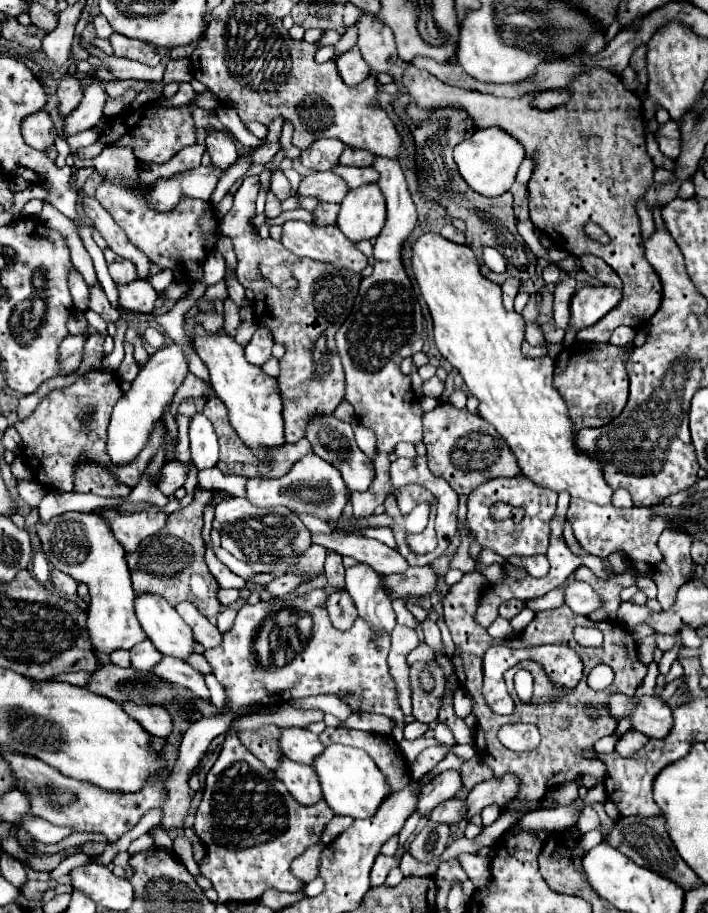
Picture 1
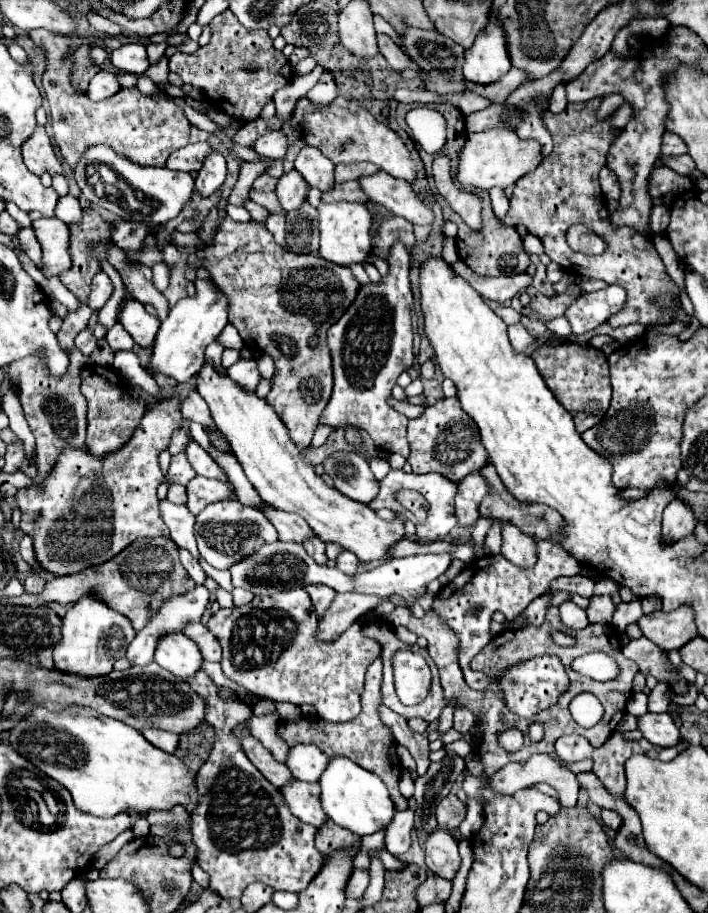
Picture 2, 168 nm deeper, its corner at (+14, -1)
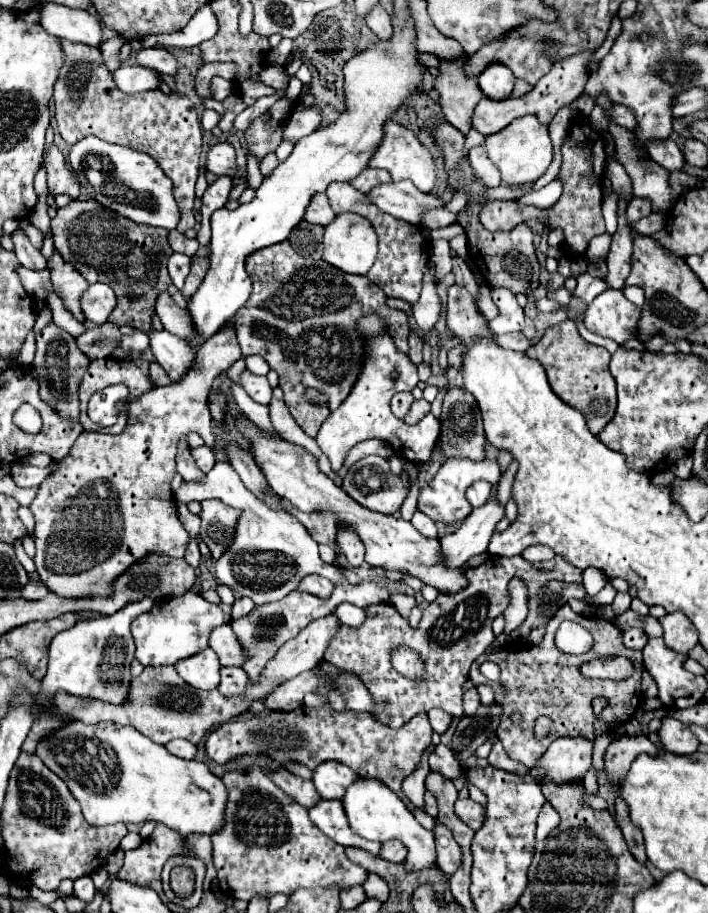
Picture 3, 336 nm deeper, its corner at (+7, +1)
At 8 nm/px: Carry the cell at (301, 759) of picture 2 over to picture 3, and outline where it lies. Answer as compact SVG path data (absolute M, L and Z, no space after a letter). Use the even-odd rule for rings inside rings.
M327 761L325 765L315 769L313 775L313 783L317 787L317 791L321 793L321 797L325 799L343 799L345 789L355 783L359 779L357 773L353 773L353 769L337 763L337 761Z

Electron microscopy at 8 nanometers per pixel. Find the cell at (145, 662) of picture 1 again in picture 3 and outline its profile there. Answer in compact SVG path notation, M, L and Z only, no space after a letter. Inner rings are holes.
M187 591L179 597L159 599L151 611L139 615L131 623L135 639L135 659L143 665L175 665L181 659L197 655L209 647L209 635L225 623L225 613L219 605L207 603L197 591Z

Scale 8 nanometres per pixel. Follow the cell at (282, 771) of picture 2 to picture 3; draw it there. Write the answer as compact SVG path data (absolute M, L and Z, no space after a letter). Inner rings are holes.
M279 769L277 773L273 773L271 779L273 779L273 783L279 785L289 797L293 797L299 805L303 805L303 807L307 807L307 809L311 809L313 805L317 805L317 803L321 801L321 795L317 793L313 781L305 781L305 779L297 777L297 775L293 775L293 773L285 771L285 769Z

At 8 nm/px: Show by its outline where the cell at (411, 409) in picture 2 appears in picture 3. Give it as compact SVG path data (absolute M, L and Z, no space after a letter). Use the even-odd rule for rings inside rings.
M395 393L393 399L391 399L391 409L393 409L393 413L395 413L397 417L403 419L405 413L409 411L411 403L413 403L413 395L411 395L411 393Z

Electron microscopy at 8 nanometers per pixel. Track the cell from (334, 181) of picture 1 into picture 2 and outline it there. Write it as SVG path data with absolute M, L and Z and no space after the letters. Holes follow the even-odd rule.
M344 181L334 185L330 191L322 193L322 203L332 203L332 201L364 201L366 203L368 199L356 181Z

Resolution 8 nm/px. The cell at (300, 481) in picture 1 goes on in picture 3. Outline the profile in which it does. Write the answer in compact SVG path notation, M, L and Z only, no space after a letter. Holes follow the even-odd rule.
M183 435L177 443L179 451L177 451L177 473L185 479L185 481L197 481L203 477L203 473L195 467L195 459L191 455L191 449L189 449L189 443L187 443L187 437Z

